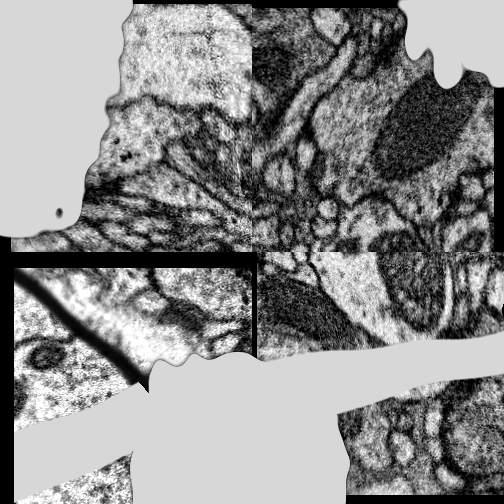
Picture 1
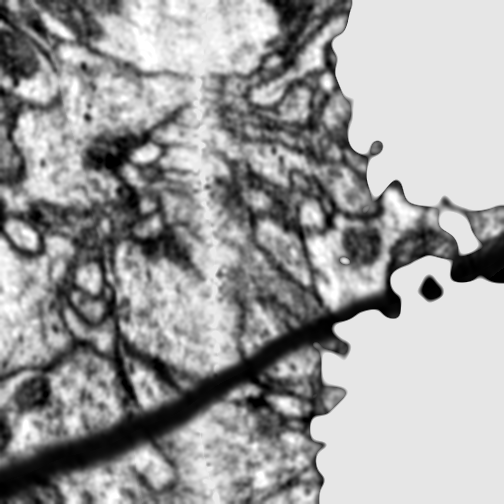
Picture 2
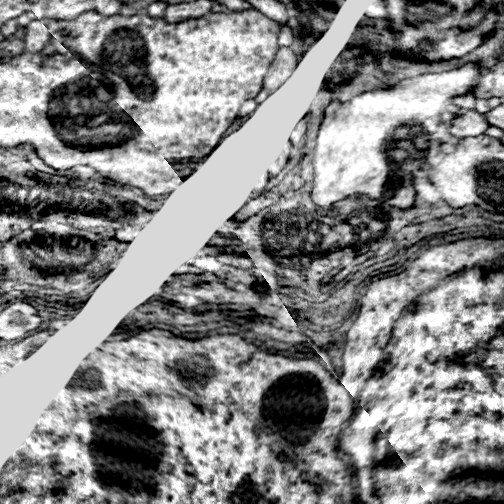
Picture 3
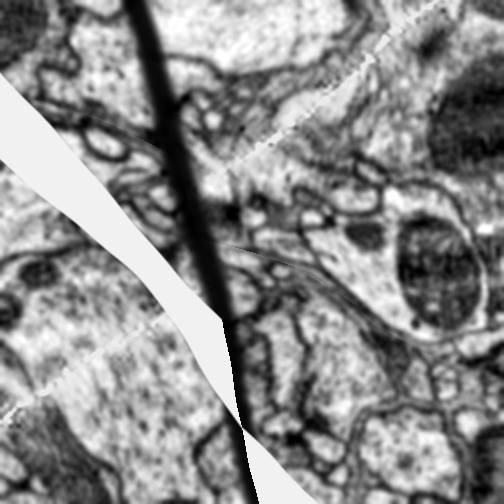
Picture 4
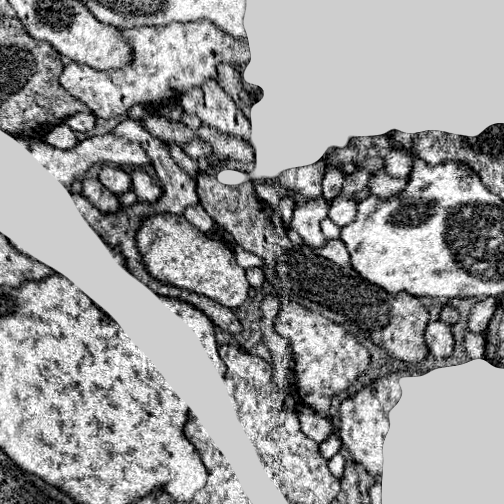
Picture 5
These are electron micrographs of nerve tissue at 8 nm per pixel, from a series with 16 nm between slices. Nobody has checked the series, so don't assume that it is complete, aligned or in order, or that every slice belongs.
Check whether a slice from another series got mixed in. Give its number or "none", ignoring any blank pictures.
3

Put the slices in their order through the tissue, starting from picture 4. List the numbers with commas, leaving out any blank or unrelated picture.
4, 2, 1, 5

